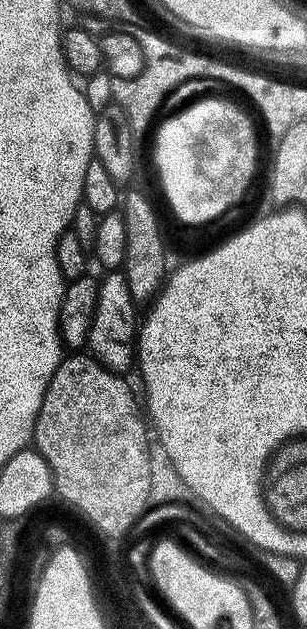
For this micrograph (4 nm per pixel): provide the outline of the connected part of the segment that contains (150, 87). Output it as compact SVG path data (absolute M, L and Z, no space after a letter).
M151 30L148 35L139 35L143 39L143 47L147 47L147 71L143 71L143 79L135 79L135 83L113 78L113 98L114 106L120 107L129 121L131 134L142 137L146 131L150 132L153 123L147 120L147 115L156 118L158 107L167 99L167 94L174 87L179 87L182 83L187 83L190 79L219 79L220 84L227 85L229 80L235 79L235 65L228 63L218 63L215 59L210 59L207 55L198 55L195 51L186 51L183 47L178 47L175 43L170 43L167 37L158 34L155 39L151 39L154 34Z

